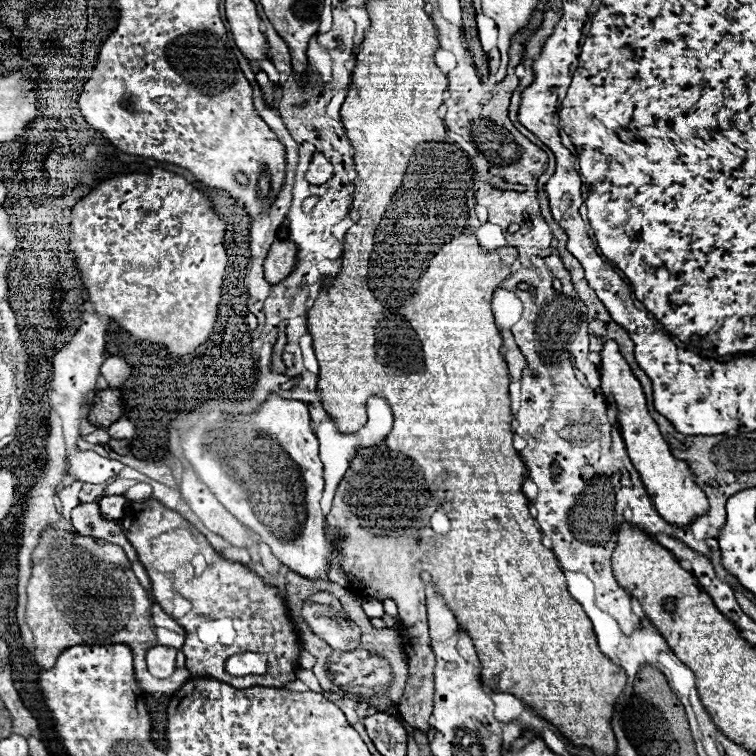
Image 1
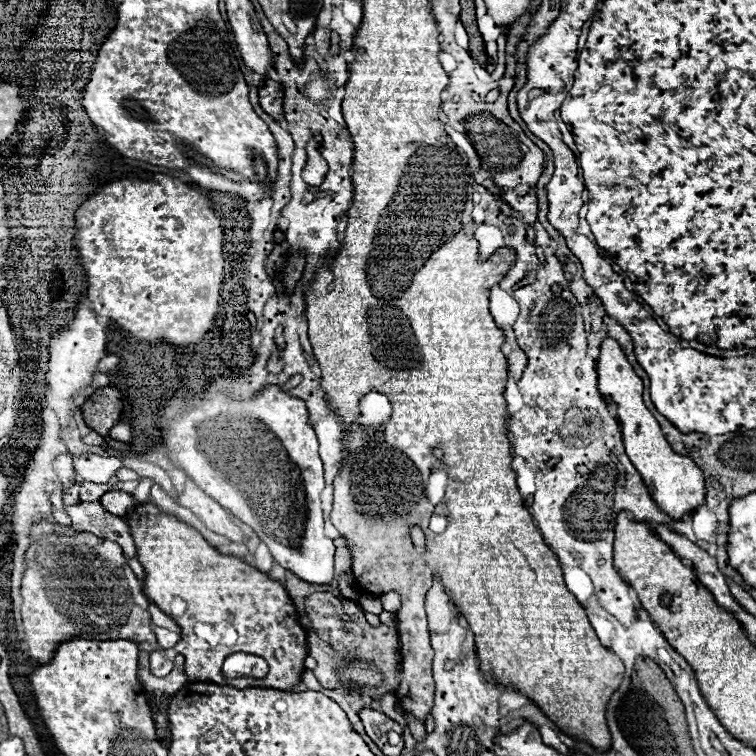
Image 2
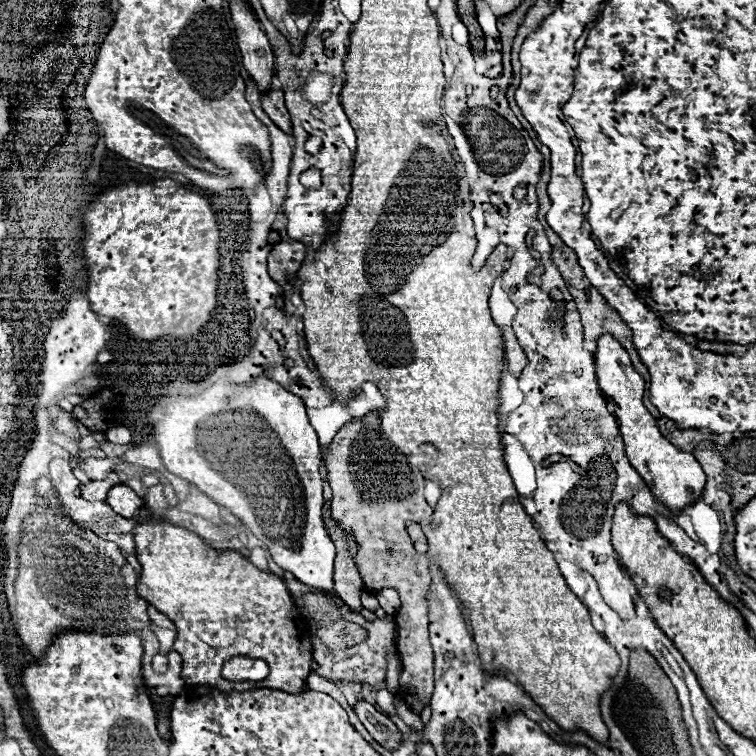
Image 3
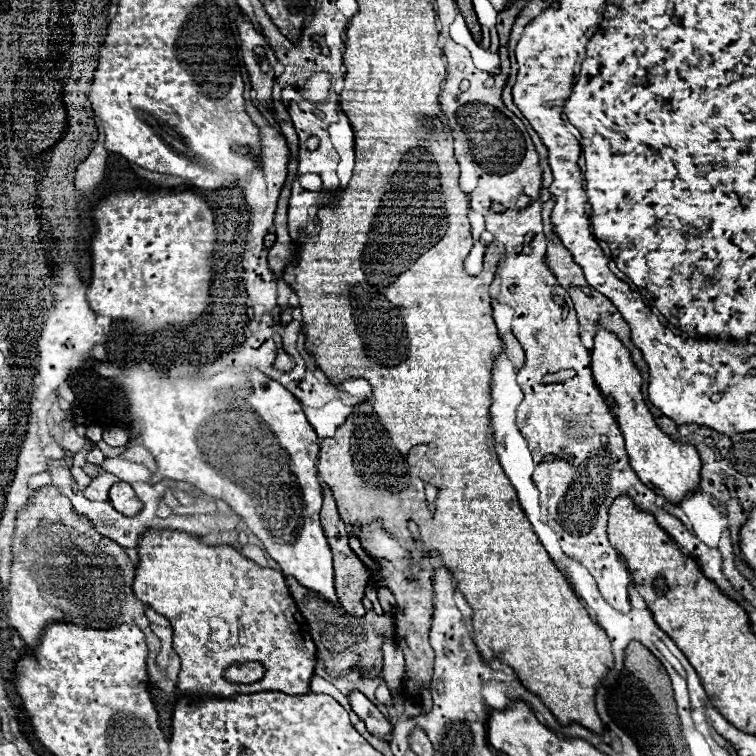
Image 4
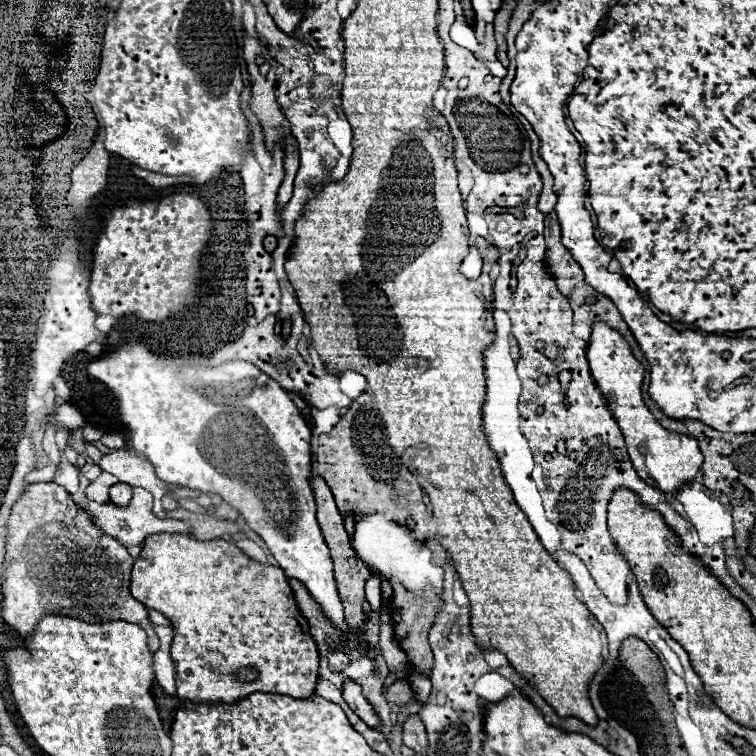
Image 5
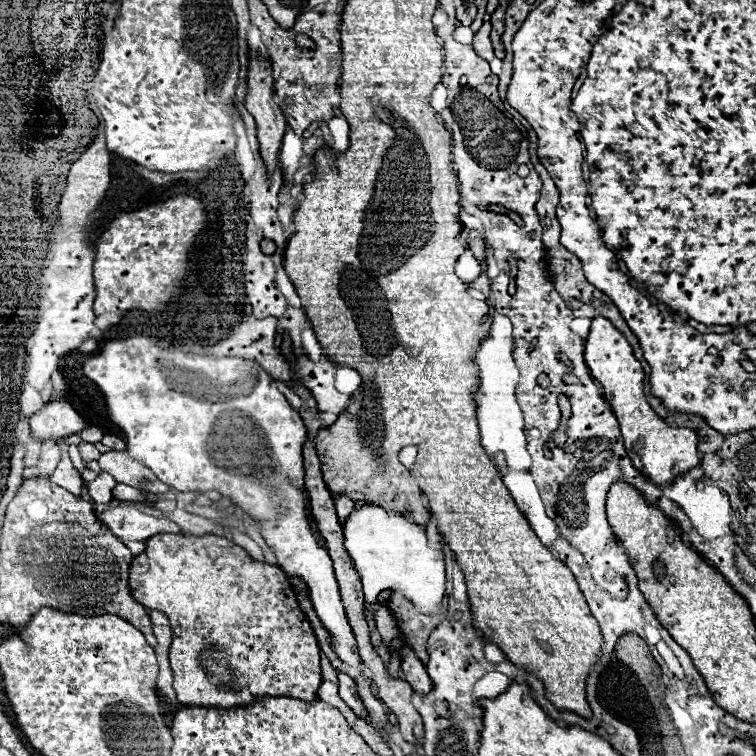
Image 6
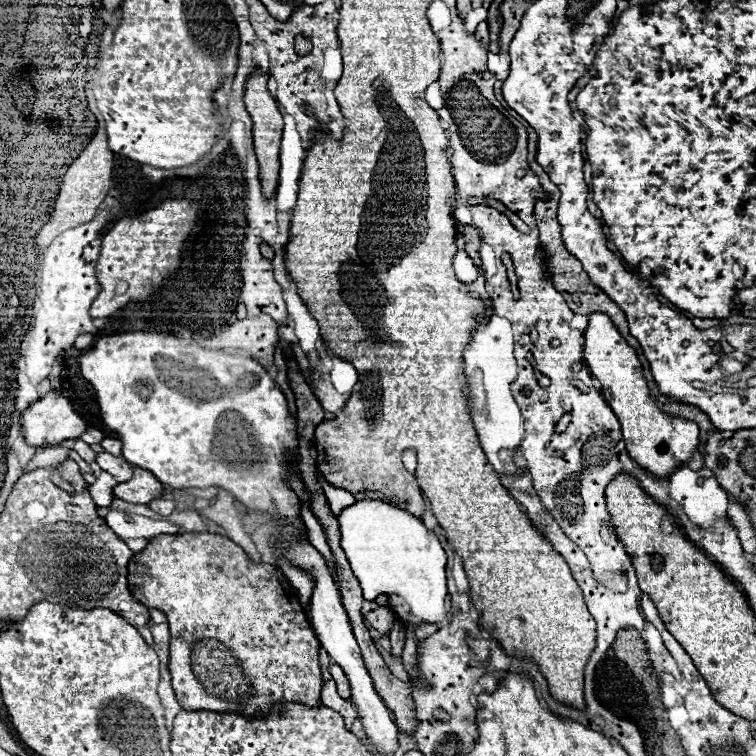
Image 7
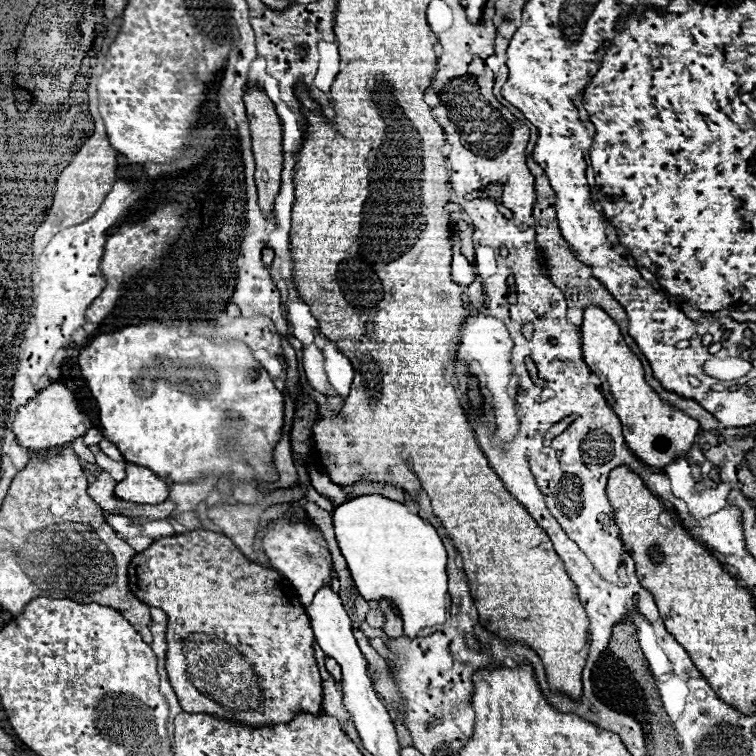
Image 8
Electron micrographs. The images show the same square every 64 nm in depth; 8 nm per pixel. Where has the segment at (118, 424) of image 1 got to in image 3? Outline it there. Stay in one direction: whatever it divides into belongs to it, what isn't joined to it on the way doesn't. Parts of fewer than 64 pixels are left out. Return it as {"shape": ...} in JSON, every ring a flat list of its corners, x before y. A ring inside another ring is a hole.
{"shape":[[114,426,106,430,106,440,112,444,128,444,130,442,130,430,124,426]]}

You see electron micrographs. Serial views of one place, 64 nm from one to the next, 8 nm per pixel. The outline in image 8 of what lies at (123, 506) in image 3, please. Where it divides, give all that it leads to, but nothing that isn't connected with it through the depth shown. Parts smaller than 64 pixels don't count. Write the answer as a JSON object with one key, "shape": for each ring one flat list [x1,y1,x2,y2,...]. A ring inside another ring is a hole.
{"shape":[[126,464,126,478,116,484,116,496,136,504,162,504,168,498,170,484,144,466]]}

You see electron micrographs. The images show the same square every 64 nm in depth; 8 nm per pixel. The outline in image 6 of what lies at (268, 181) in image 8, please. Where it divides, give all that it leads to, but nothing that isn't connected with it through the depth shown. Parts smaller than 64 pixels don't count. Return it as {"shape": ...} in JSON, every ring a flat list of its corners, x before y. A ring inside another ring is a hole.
{"shape":[[260,56,250,58,250,72,248,72,248,94,246,94,246,108,254,116,256,126,258,126,258,146,260,146,260,156,264,160,264,166,268,174,272,174,278,166,278,152,282,146,282,136,286,128,286,118,280,110,280,106,274,102,274,92,272,92,272,64,266,60,260,60]]}

